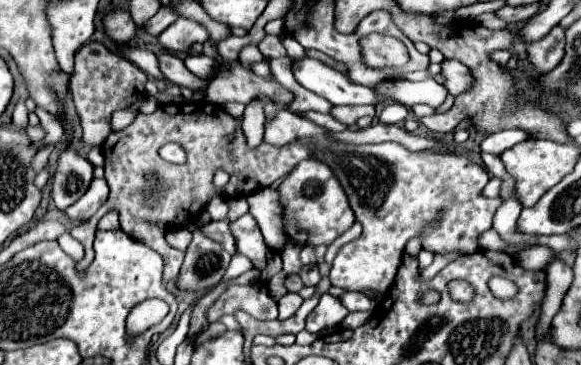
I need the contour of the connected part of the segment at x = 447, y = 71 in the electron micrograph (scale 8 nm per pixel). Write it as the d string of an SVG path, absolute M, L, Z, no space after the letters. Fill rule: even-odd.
M443 60L443 76L445 76L445 88L453 96L459 96L459 94L471 90L471 86L475 82L471 68L461 64L459 60Z

